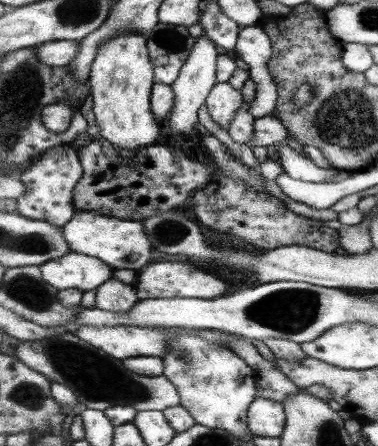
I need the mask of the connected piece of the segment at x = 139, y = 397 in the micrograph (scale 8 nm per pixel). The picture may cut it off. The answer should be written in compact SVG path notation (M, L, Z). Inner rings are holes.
M72 329L59 337L20 342L16 346L16 358L51 382L62 383L72 389L82 405L90 409L104 411L114 405L130 405L136 411L162 411L181 404L176 386L164 374L138 375L124 367L122 360L86 342L82 343Z

